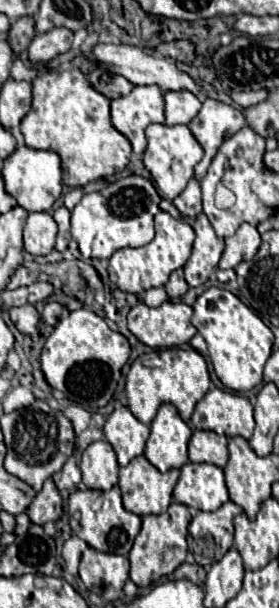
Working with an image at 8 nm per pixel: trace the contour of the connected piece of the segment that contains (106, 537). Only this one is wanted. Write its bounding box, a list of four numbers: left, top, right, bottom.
[69,485,141,555]

